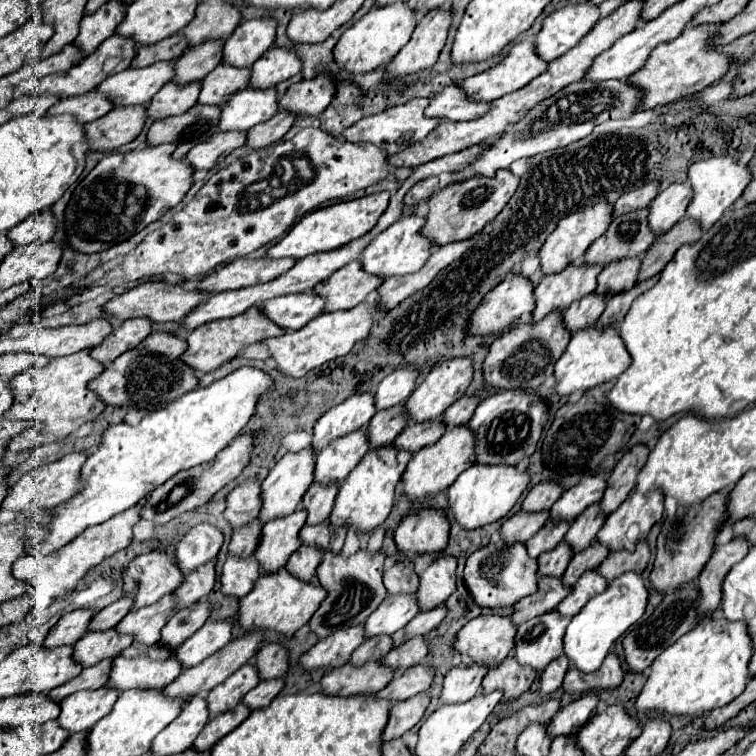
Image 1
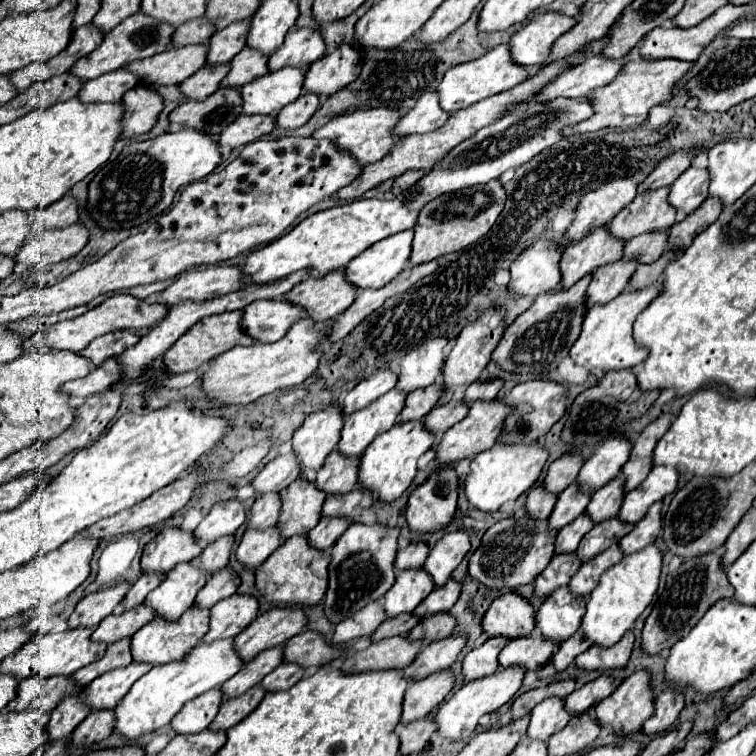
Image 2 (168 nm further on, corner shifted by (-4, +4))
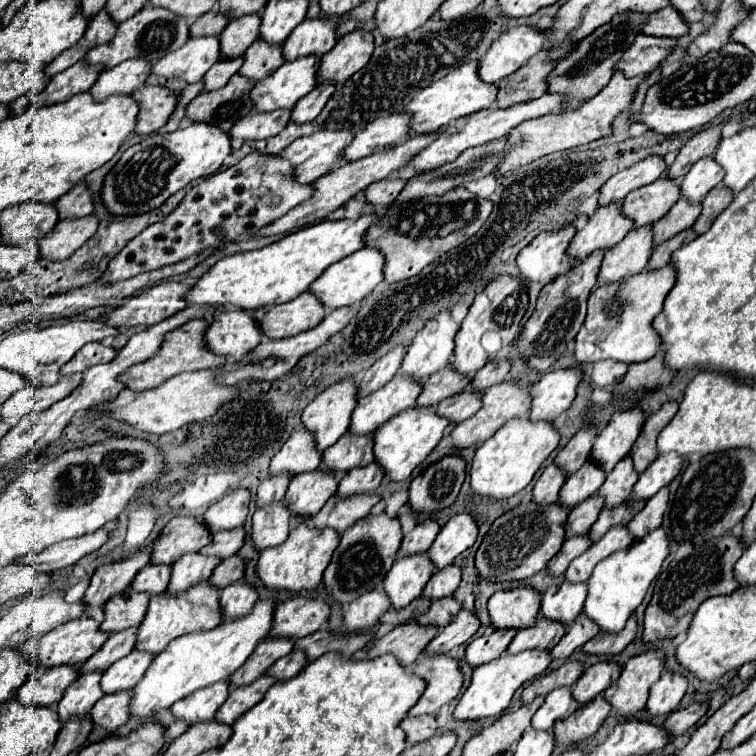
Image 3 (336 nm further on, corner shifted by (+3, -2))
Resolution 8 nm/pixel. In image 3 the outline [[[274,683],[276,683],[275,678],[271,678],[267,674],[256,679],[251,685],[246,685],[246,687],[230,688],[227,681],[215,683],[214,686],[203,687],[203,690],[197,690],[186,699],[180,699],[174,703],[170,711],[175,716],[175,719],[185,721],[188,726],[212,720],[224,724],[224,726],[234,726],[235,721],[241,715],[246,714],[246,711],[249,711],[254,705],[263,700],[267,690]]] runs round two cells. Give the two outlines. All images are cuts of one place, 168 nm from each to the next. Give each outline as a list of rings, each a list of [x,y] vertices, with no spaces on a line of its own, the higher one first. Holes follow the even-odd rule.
[[[263,675],[246,687],[230,688],[226,701],[215,712],[214,721],[224,726],[234,726],[235,721],[260,703],[265,697],[269,687],[276,683],[275,678]]]
[[[229,682],[215,683],[214,686],[203,687],[186,699],[180,699],[170,708],[175,719],[185,721],[188,726],[214,720],[215,712],[229,696]]]

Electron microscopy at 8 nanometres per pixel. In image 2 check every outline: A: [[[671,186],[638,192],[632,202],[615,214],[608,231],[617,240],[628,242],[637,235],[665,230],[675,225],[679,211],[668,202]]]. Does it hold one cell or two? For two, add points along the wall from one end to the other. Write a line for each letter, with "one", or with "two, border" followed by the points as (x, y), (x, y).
A: one

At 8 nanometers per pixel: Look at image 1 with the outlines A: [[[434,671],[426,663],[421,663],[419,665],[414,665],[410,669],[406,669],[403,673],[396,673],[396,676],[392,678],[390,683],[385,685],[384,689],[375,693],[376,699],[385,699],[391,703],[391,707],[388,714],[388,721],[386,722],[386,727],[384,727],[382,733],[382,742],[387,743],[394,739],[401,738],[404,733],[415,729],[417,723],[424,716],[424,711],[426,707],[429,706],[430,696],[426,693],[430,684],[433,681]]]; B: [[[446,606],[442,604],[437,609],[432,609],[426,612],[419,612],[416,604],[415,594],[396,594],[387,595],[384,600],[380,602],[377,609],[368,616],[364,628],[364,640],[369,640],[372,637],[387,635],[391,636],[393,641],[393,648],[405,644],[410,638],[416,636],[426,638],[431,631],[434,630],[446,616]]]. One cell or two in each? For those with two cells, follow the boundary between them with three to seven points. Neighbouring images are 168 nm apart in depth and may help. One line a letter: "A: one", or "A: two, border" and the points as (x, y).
A: two, border (425, 693), (423, 691), (419, 692), (414, 696), (391, 704)
B: two, border (419, 612), (405, 625), (391, 636)

